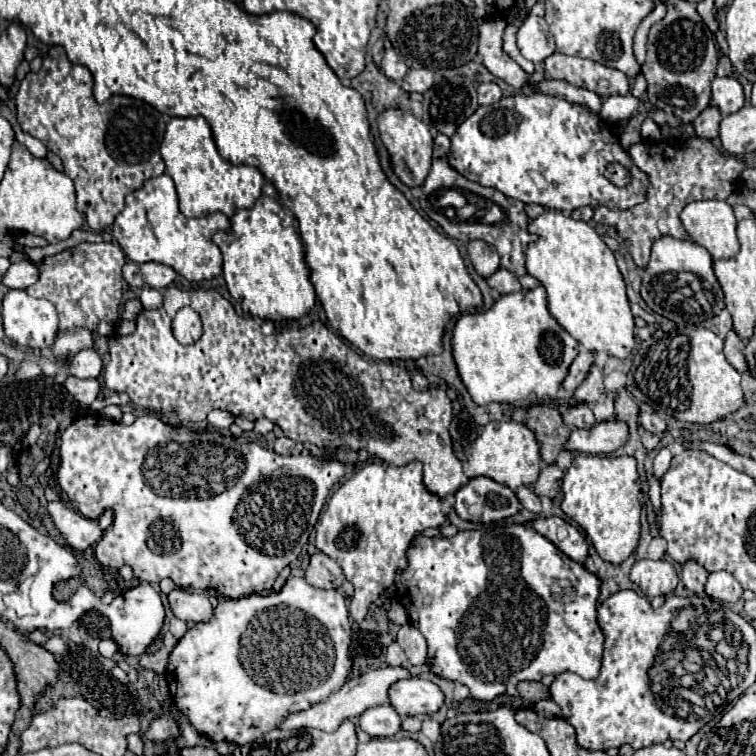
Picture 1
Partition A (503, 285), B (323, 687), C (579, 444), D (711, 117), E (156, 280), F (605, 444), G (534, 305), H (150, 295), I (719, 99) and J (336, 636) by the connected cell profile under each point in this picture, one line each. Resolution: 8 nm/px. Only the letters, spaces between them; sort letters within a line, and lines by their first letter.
A
B J
C F
D
E
G
H
I

